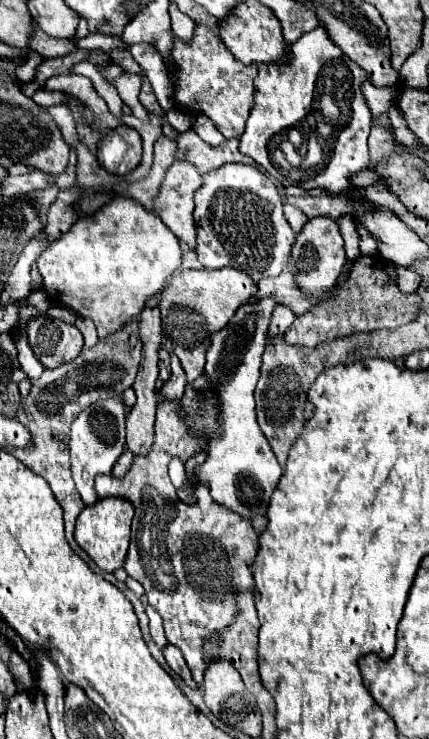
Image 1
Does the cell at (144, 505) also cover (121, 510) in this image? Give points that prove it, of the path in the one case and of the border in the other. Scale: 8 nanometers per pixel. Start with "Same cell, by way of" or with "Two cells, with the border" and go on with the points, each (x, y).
Two cells, with the border (98, 498), (108, 496), (122, 497), (127, 499), (134, 507), (131, 538), (123, 568)

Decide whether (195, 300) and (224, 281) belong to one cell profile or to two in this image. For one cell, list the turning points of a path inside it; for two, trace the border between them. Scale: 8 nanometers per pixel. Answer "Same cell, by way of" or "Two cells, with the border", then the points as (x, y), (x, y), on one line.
Same cell, by way of (210, 289)

